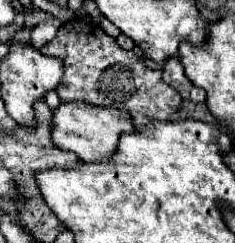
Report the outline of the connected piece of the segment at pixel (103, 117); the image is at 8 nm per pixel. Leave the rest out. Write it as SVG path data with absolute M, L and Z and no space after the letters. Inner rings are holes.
M82 102L60 104L54 112L52 124L52 142L62 148L74 152L82 162L110 162L110 158L118 150L118 140L122 132L134 132L134 124L130 122L130 114L114 108L98 108Z

